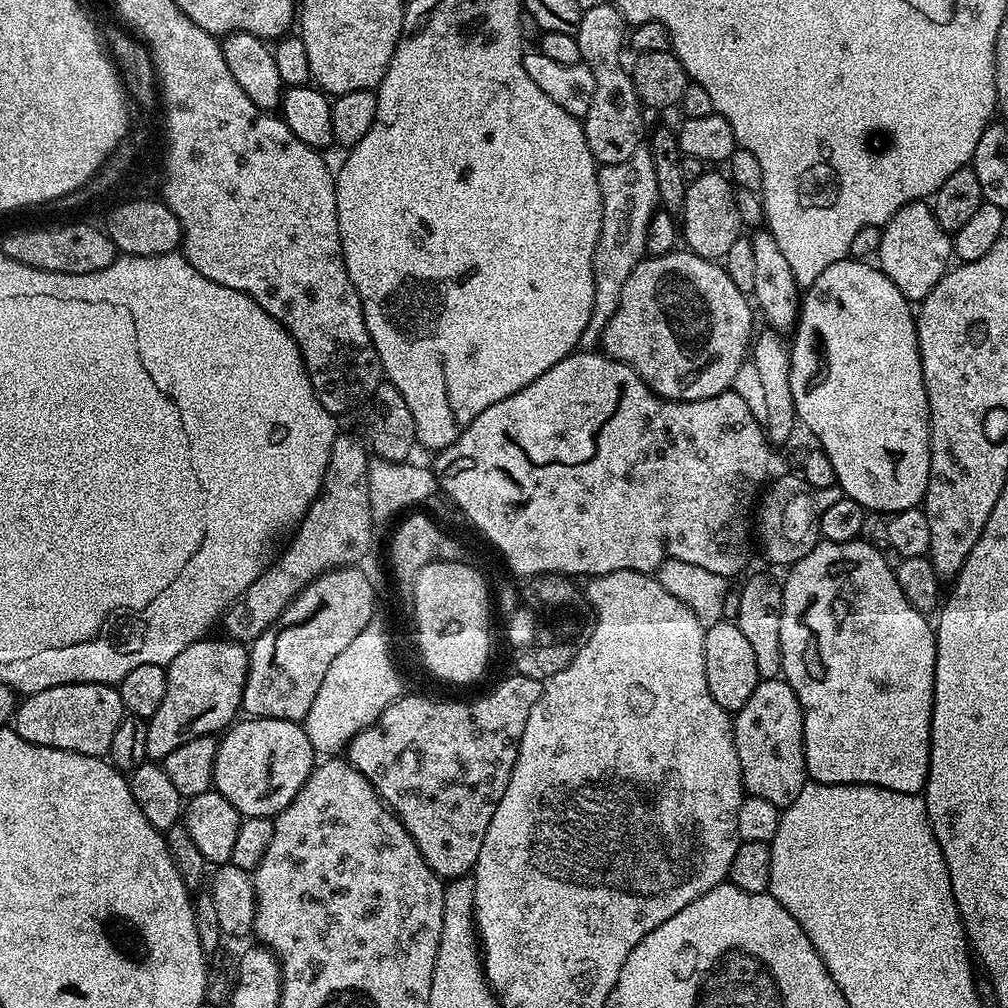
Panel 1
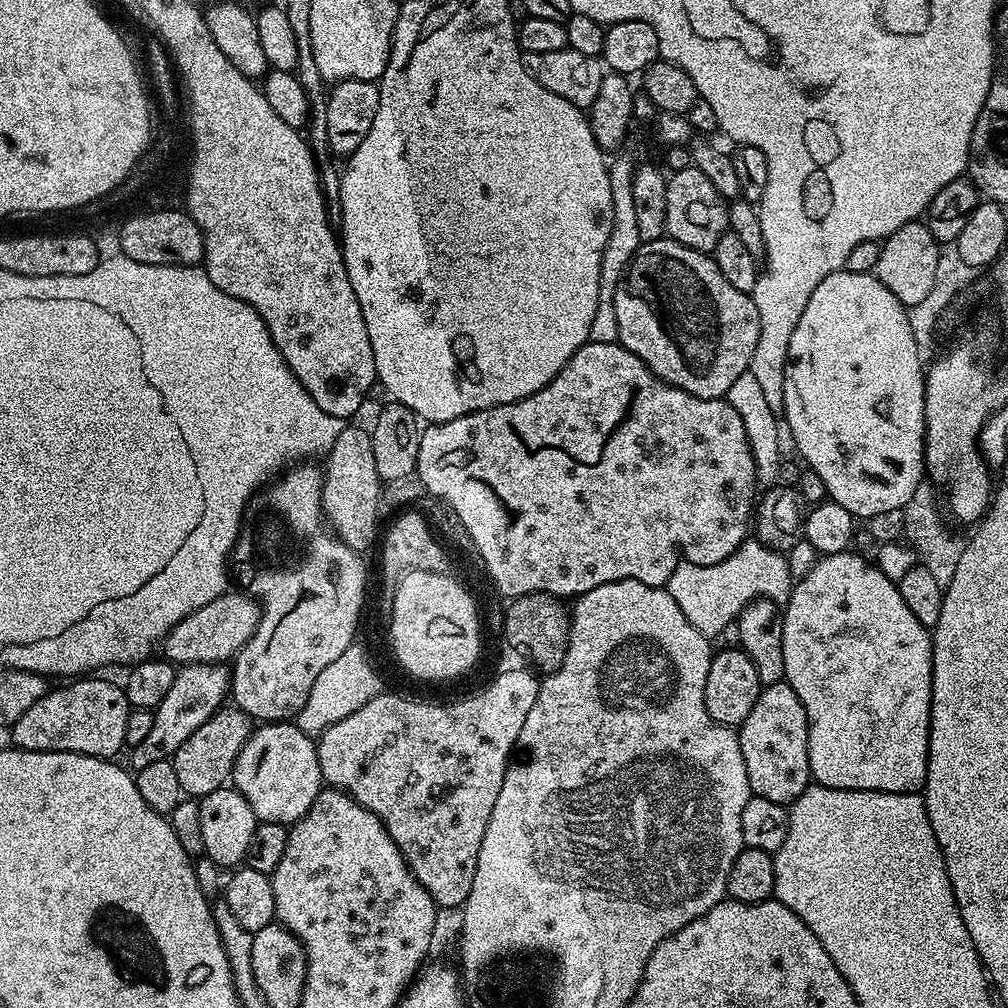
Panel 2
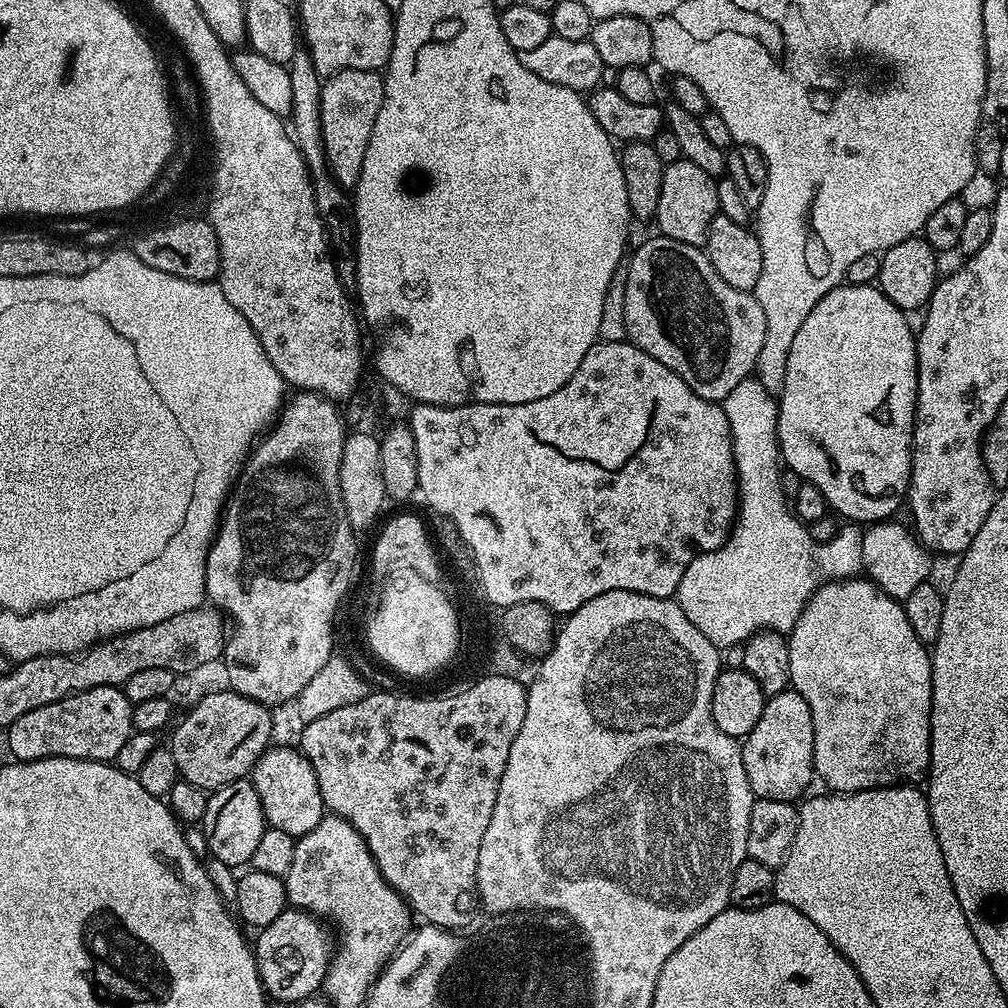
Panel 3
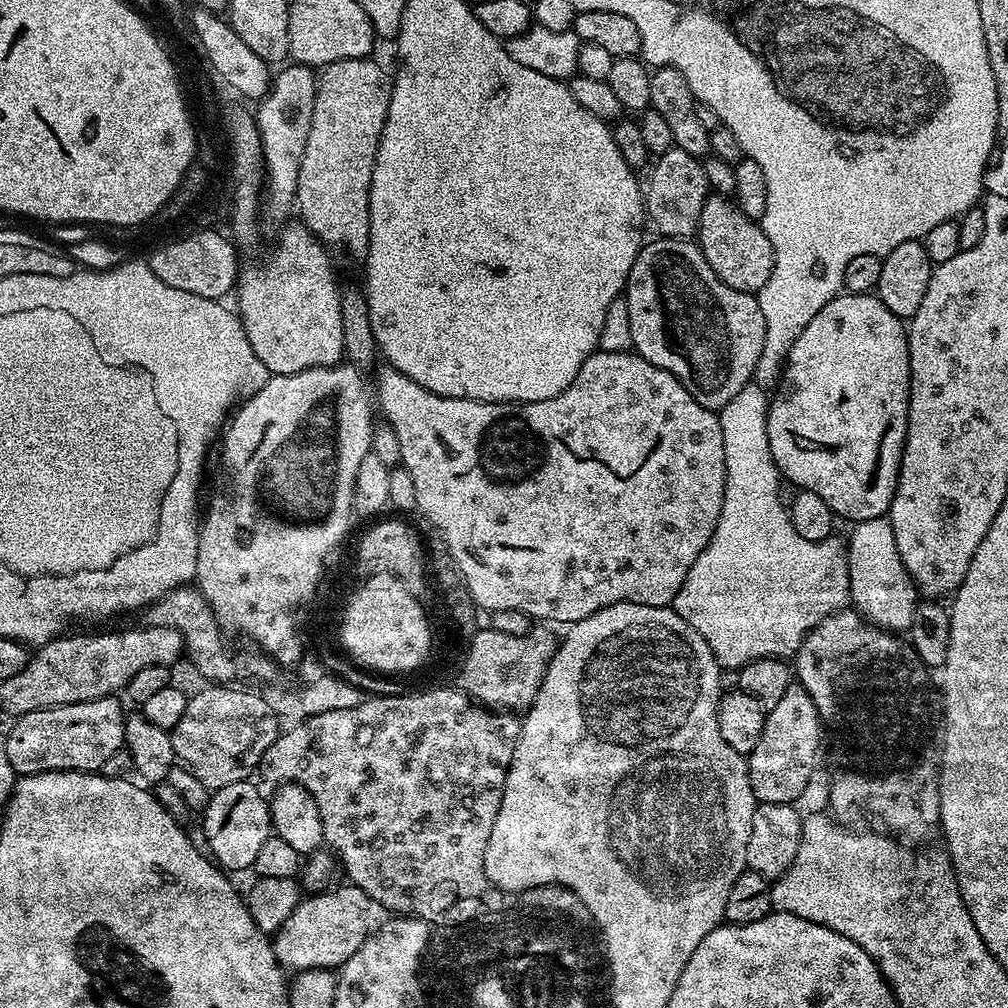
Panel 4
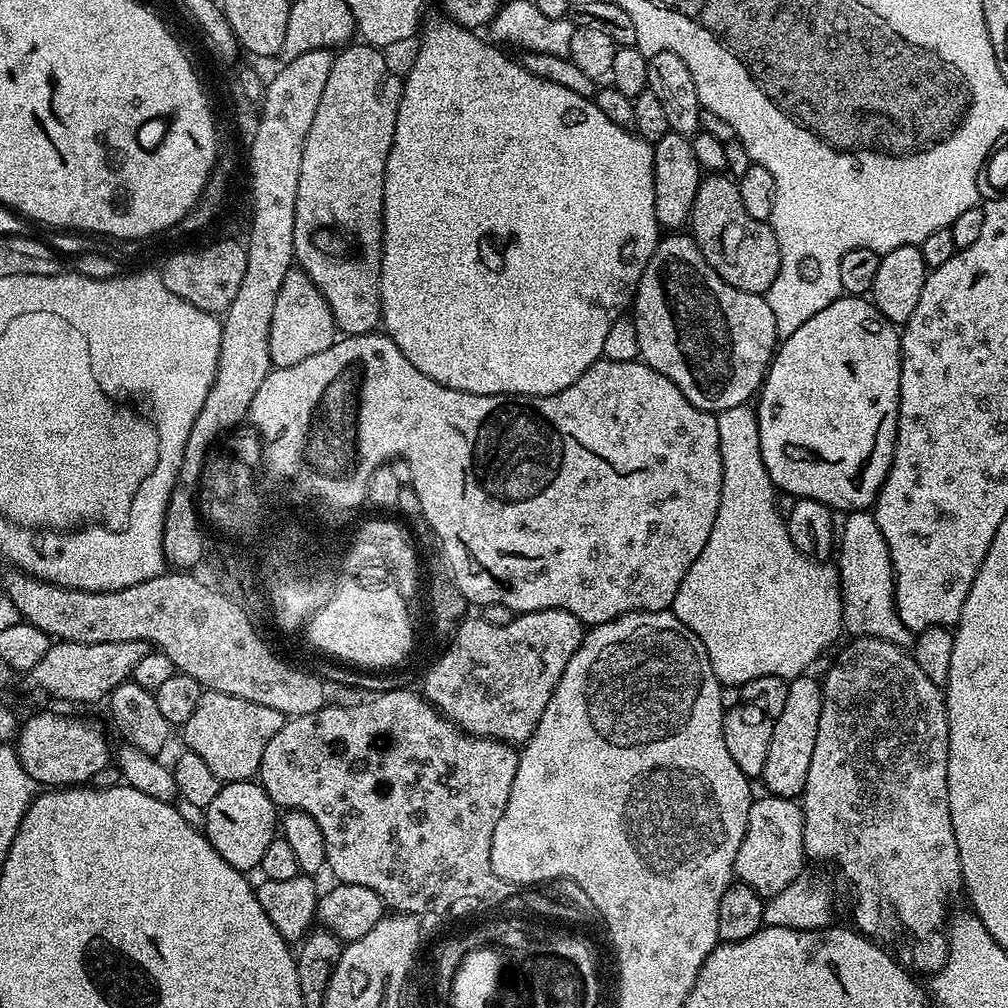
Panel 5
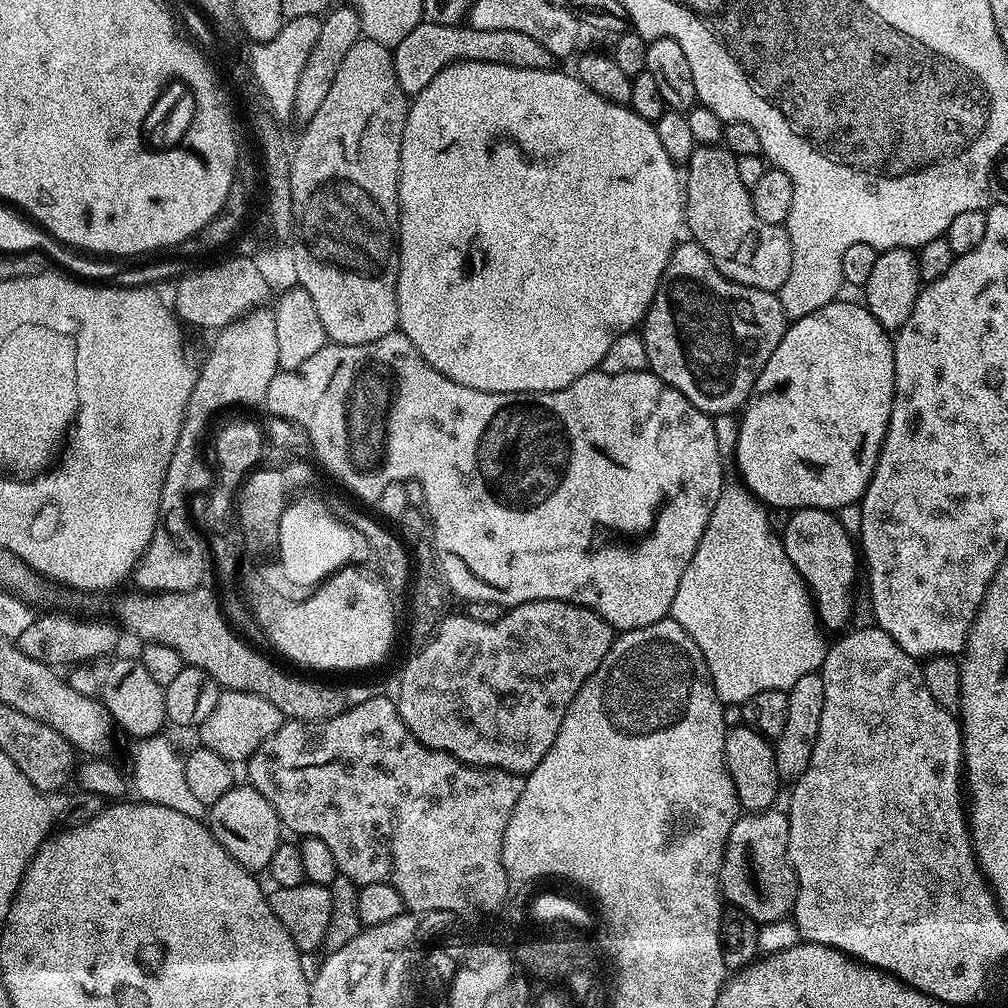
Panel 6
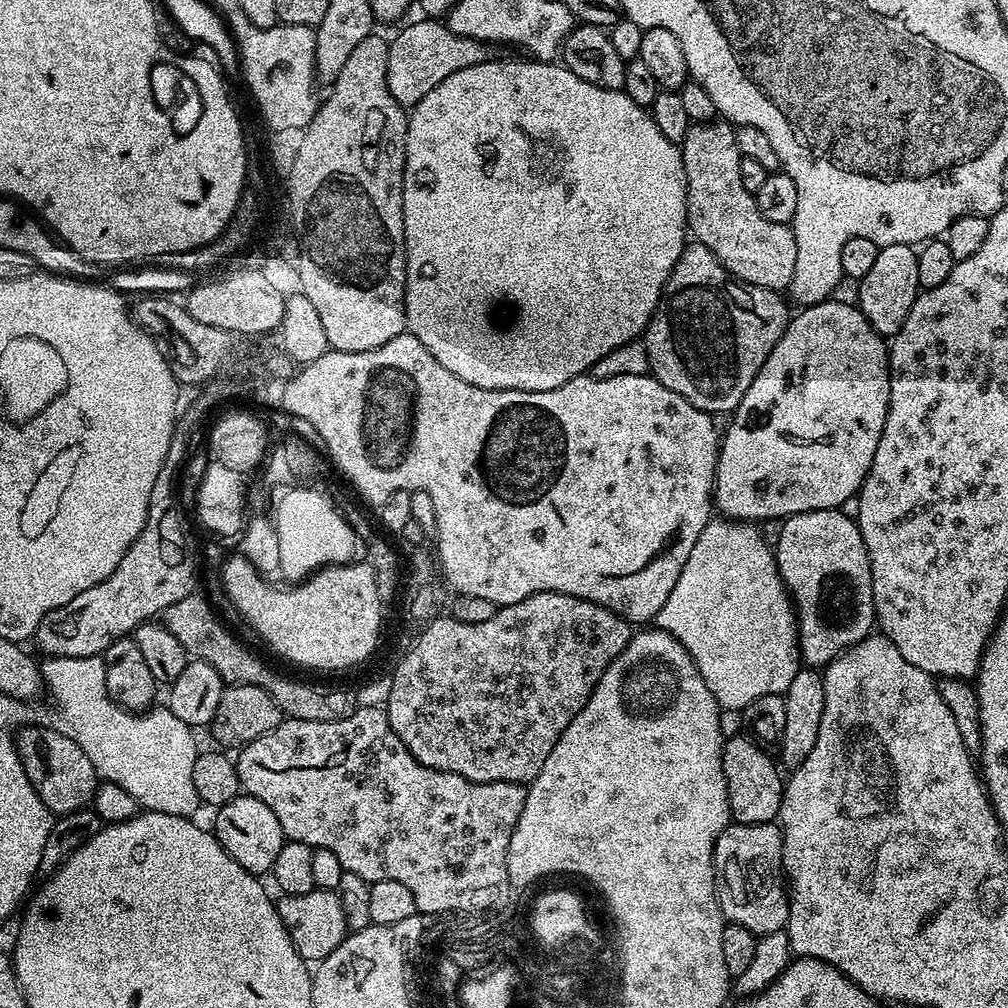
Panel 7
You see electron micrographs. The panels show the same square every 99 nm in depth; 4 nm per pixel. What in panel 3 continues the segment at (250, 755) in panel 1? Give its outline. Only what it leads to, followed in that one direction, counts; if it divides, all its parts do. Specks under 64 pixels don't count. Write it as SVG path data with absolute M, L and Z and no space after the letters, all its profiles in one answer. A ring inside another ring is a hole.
M269 747L256 760L250 779L262 802L267 827L286 830L286 834L299 838L314 830L326 814L324 799L318 790L318 778L314 778L314 770L304 753L295 747Z

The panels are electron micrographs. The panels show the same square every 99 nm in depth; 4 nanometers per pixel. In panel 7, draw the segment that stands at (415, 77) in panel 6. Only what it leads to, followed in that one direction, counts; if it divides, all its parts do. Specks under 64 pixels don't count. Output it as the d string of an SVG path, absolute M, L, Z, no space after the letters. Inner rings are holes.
M420 20L404 27L389 41L387 88L405 108L415 107L418 101L426 98L426 94L430 94L430 90L434 90L434 86L438 86L438 82L442 82L442 78L450 78L450 74L459 68L485 64L494 56L493 49L485 41L467 40L454 34L444 22L437 23L440 25L436 28L436 36L424 36L425 21Z

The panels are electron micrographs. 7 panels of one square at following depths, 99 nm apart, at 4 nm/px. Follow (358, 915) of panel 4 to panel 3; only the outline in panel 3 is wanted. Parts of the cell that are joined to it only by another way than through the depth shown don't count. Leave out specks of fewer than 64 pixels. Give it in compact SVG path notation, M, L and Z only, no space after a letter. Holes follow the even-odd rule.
M289 906L282 914L278 914L278 918L274 918L274 922L270 922L270 926L255 933L254 955L258 974L265 993L273 1001L281 1000L288 1006L294 1006L299 1000L317 995L323 989L328 966L334 955L329 929L323 926L312 913Z

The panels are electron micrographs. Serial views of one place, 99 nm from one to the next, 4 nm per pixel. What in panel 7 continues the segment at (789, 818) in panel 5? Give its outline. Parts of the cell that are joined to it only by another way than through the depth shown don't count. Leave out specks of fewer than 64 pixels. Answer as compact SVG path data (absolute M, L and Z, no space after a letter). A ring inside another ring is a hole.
M729 823L718 834L712 861L716 871L716 901L727 923L746 926L758 938L787 929L790 892L784 875L784 833L779 823Z

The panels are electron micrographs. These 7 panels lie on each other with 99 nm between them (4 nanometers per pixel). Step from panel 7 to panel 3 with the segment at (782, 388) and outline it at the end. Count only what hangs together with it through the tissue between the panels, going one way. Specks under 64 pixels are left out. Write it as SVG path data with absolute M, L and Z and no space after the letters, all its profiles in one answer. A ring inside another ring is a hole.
M843 283L840 287L830 290L810 310L806 322L794 337L794 346L790 346L790 358L784 361L784 389L778 393L778 430L776 437L780 439L780 455L783 463L803 483L818 486L826 498L829 509L833 513L844 516L848 522L879 522L895 517L895 512L902 508L908 494L908 479L912 469L912 427L916 424L916 387L918 374L916 373L916 337L914 328L908 325L909 317L903 308L894 306L890 298L880 291L879 287L870 284Z

